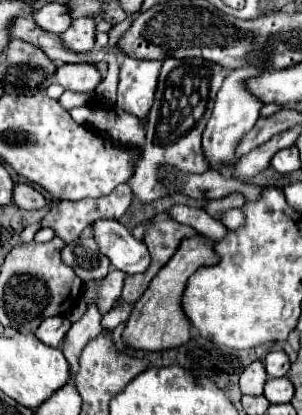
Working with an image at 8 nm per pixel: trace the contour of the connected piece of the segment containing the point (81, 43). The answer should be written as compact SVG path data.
M87 17L73 19L71 27L65 33L61 33L61 41L67 49L71 49L75 53L87 53L93 47L93 41L95 41L93 19L87 19Z

